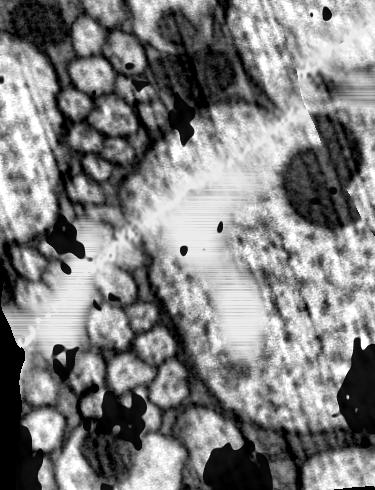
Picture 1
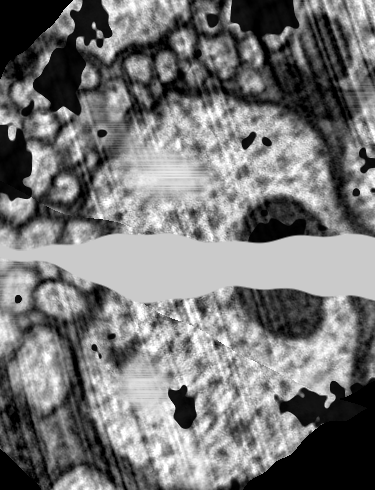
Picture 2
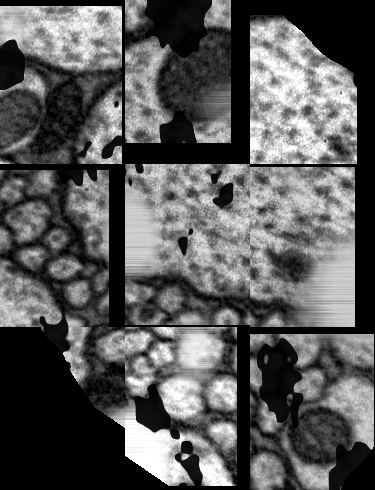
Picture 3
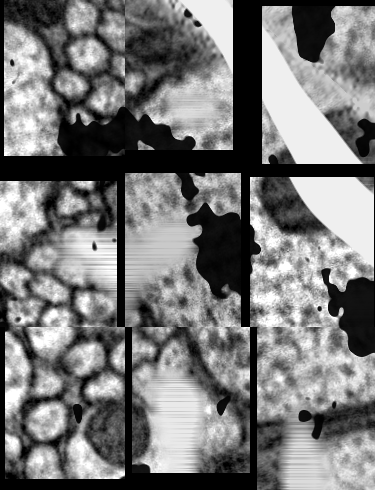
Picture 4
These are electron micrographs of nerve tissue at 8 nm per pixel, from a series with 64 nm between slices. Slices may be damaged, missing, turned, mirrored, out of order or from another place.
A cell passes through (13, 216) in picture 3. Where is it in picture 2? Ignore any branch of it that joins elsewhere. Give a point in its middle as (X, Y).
(218, 56)

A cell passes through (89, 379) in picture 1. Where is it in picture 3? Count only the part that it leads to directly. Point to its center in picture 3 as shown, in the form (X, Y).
(224, 391)

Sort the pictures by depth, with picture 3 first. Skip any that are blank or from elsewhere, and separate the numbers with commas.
3, 2, 4, 1

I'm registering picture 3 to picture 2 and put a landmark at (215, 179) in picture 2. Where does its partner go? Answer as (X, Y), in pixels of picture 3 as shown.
(178, 180)

